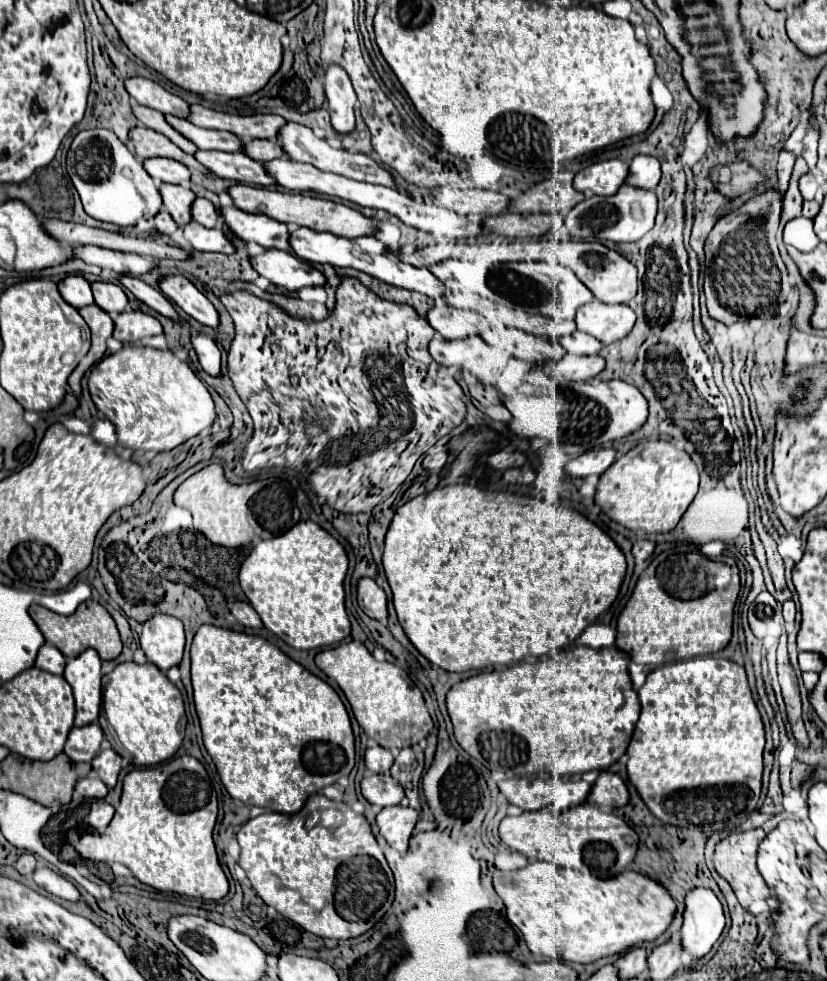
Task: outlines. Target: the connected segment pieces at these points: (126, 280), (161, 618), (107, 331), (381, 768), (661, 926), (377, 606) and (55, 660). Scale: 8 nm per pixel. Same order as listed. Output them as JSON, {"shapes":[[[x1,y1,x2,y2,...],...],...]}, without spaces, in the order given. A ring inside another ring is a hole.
{"shapes":[[[121,274,121,276,117,276,117,280,119,280,119,284,121,286,125,286,125,288,129,288,141,302,145,302,149,308,153,308,155,312,159,312,159,314,163,314,163,316,167,316,167,318,171,318,171,320,177,320,179,322,179,316,177,316,177,312,173,310,173,306,171,306,171,302,159,292,159,290,155,290,155,288,151,288,149,284,145,284,143,280,139,280,139,278,133,278,133,276,125,276,125,274]],[[157,614,143,624,139,642,147,660,151,660,159,670,177,666,185,646,183,624,173,616]],[[89,304,85,308,79,308,79,314,83,316,83,320,91,328,91,350,87,352,87,356,79,362,79,366,69,376,69,386,77,388,77,390,73,390,73,394,77,398,81,398,79,384,81,384,83,374,105,356,105,342,107,342,107,338,113,332,113,320,109,318,109,314,103,314,103,310,99,310,99,306]],[[373,744,365,750,365,768,369,772,385,774,385,772,389,772,391,764,393,764,393,754,387,752,387,748,381,748,381,746]],[[531,862,513,872,493,872,493,886,507,908,509,922,523,934,527,948,545,958,591,964,631,946,659,938,671,924,675,902,655,880,625,872,601,880,593,872,565,870,551,862]],[[359,578,357,604,369,618,375,618,379,622,387,620,387,596,371,578]],[[43,644,37,652,37,660,35,660,35,666,45,670,45,672,51,672,51,674,63,674,63,668,65,668,65,656,51,644]]]}

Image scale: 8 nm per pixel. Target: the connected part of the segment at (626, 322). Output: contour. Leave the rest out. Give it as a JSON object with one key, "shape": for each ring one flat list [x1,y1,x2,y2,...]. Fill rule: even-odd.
{"shape":[[591,300,587,306,577,310,577,328,595,336,603,344,613,344,623,340,635,326,635,312,627,304,603,304]]}

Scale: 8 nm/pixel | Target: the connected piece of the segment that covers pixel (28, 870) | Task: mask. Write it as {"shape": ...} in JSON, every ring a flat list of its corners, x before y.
{"shape":[[21,854,19,860,17,860,17,864,15,864,15,868,17,868,23,876,31,876,33,870,35,870,35,866,37,866,37,860,35,860,33,854]]}

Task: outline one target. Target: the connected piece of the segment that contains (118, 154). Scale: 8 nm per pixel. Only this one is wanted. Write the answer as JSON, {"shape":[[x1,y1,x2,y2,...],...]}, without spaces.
{"shape":[[105,128,81,130,67,152,67,174,77,188,85,212,101,222,117,226,135,226,137,220,149,220,159,212,159,188,143,170,141,162,127,150,127,146]]}

